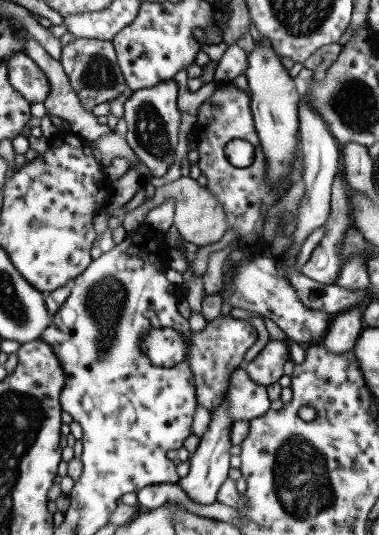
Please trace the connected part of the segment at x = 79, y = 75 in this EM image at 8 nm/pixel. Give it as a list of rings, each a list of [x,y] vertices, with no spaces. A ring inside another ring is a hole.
[[[72,37],[68,43],[61,47],[59,62],[86,111],[90,112],[94,105],[110,101],[126,89],[123,75],[116,63],[114,48],[108,40]],[[88,97],[92,97],[92,101]]]

